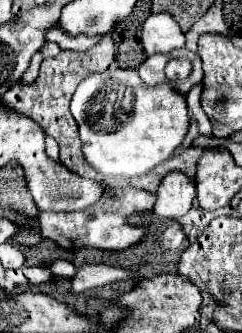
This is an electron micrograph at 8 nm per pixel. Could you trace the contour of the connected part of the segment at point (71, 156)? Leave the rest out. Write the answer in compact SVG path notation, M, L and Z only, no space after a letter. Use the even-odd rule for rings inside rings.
M53 28L51 34L45 34L45 40L47 42L57 42L61 48L73 48L73 50L61 50L59 56L43 60L39 76L37 76L37 80L33 84L23 86L19 82L19 108L23 106L21 114L31 118L31 120L35 120L35 122L39 122L39 126L45 130L45 134L57 140L57 144L61 148L63 166L67 166L75 174L85 174L89 170L89 176L93 176L95 180L101 180L101 176L97 172L93 172L91 168L85 166L85 160L83 160L83 154L81 154L79 134L77 134L77 122L69 114L69 102L71 102L71 96L73 96L77 84L85 76L105 70L115 60L115 56L113 56L113 52L115 52L113 40L111 40L111 36L105 36L103 40L99 40L95 44L95 38L85 38L85 36L67 38L67 34L61 34L61 30L55 30L55 28ZM77 50L85 50L85 52L77 52Z

